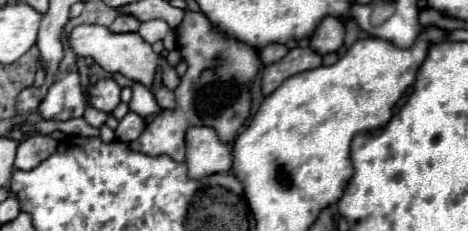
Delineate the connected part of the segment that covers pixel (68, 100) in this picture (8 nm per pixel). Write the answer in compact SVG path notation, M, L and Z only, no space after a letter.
M66 72L60 80L56 80L46 98L40 102L38 112L44 120L68 120L78 118L86 110L86 100L82 96L82 80L80 72Z

